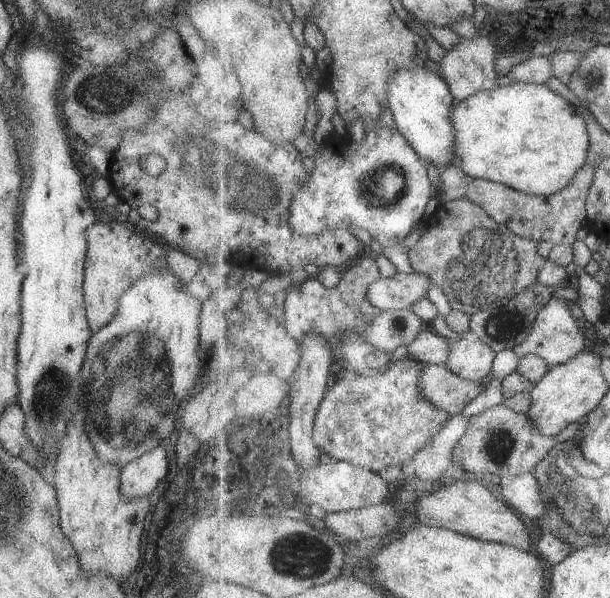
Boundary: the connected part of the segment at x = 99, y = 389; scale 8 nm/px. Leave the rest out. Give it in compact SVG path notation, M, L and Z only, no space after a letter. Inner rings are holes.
M168 268L138 277L117 300L114 318L87 340L80 371L80 394L76 404L79 429L91 440L96 456L122 468L127 462L151 451L174 430L178 402L194 390L196 378L204 370L200 353L198 323L201 302L185 291L179 278Z

